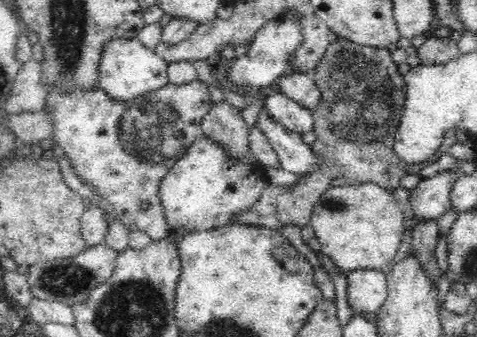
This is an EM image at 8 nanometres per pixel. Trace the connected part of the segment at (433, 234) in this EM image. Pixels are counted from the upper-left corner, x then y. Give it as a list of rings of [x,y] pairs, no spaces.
[[[418,221],[412,233],[411,253],[426,272],[427,278],[433,283],[438,291],[436,283],[442,279],[442,269],[436,259],[436,245],[440,232],[436,221]]]

